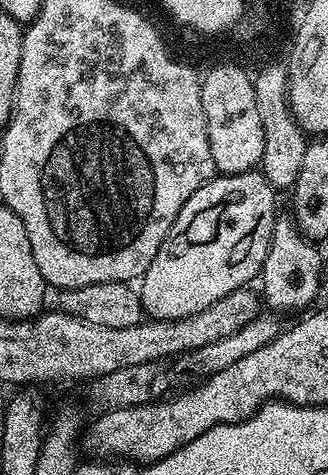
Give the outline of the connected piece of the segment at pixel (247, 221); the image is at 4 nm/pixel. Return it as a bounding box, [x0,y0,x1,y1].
[140,170,276,321]

